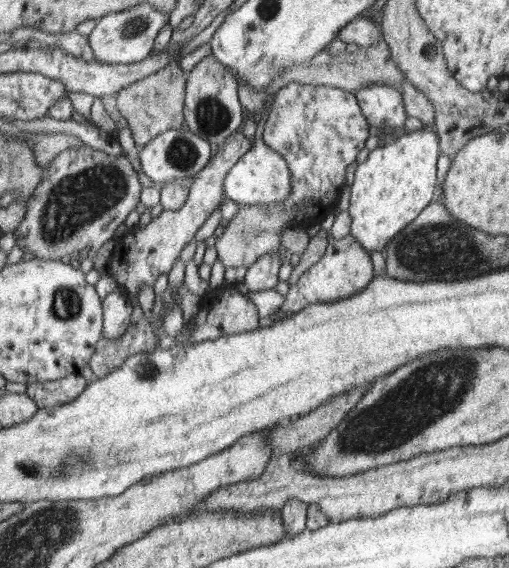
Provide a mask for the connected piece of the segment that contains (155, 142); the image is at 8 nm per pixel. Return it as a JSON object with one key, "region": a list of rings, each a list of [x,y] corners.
{"region":[[[170,129],[147,142],[139,151],[140,170],[147,183],[161,187],[167,182],[176,182],[205,170],[210,162],[210,144],[204,137],[192,134],[188,129]]]}

